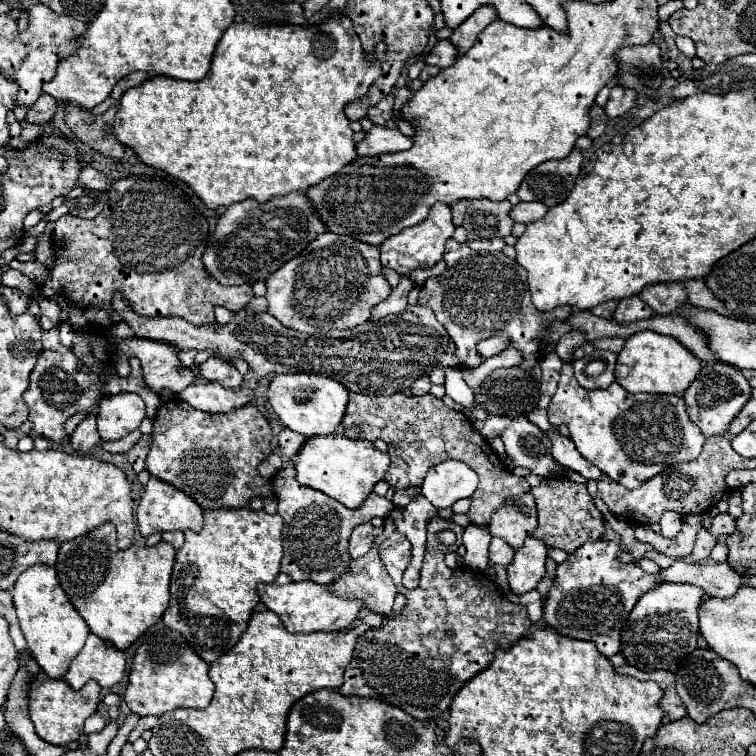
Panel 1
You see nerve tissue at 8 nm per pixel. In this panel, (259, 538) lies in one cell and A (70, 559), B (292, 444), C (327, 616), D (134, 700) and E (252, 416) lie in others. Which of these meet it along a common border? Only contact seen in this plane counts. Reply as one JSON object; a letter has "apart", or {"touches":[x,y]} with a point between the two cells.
{"A":{"touches":[169,585]},"B":"apart","C":{"touches":[257,590]},"D":{"touches":[186,641]},"E":{"touches":[225,507]}}

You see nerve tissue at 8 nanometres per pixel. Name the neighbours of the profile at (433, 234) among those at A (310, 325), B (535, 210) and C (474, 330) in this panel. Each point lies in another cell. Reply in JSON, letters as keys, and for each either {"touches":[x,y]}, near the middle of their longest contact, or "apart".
{"A":{"touches":[379,257]},"B":"apart","C":{"touches":[445,247]}}

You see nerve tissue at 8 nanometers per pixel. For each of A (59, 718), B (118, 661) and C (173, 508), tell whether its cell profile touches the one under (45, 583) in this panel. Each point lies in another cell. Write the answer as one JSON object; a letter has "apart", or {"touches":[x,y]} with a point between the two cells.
{"A":{"touches":[50,676]},"B":{"touches":[76,655]},"C":"apart"}

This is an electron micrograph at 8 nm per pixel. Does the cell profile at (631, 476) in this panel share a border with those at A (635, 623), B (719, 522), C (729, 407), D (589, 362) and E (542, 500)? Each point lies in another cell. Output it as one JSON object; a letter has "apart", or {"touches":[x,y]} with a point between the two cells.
{"A":"apart","B":"apart","C":{"touches":[691,418]},"D":{"touches":[583,386]},"E":"apart"}

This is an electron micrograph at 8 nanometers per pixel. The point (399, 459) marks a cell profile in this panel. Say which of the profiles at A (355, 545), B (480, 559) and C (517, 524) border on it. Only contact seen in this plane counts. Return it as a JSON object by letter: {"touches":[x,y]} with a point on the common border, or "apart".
{"A":"apart","B":{"touches":[478,526]},"C":{"touches":[503,502]}}

